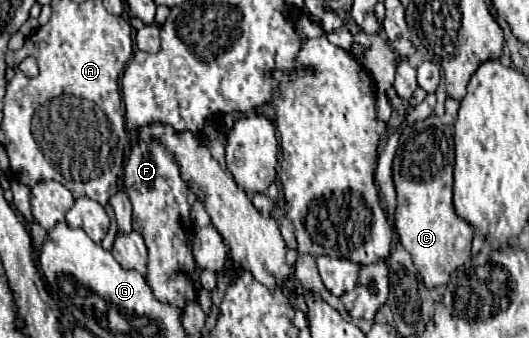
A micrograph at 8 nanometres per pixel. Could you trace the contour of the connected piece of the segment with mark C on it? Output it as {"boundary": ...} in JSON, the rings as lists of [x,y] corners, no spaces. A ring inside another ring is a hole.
{"boundary":[[[428,116],[422,122],[402,126],[400,144],[392,166],[396,188],[394,226],[400,236],[400,244],[412,256],[412,262],[422,274],[422,280],[428,288],[448,284],[452,272],[470,258],[474,228],[454,212],[452,168],[452,140],[446,138],[444,124],[438,116]]]}

